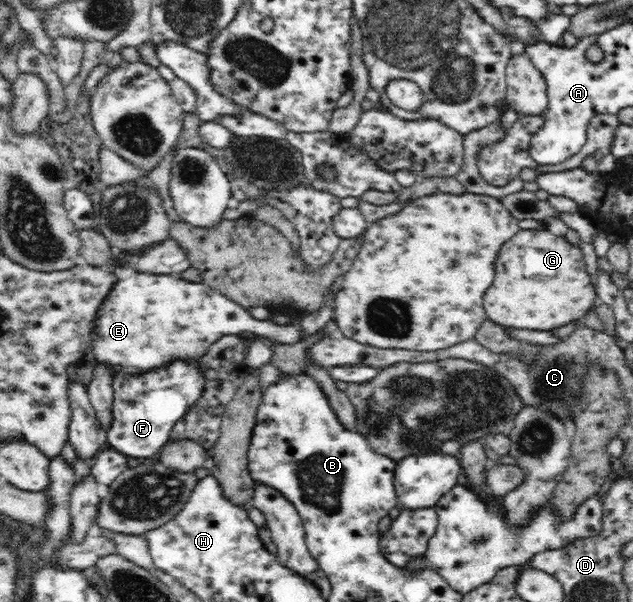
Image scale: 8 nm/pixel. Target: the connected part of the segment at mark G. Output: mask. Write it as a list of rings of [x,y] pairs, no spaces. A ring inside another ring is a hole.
[[[544,228],[521,229],[499,251],[495,281],[483,297],[489,319],[505,328],[537,331],[551,331],[575,321],[582,323],[597,295],[581,251]]]

